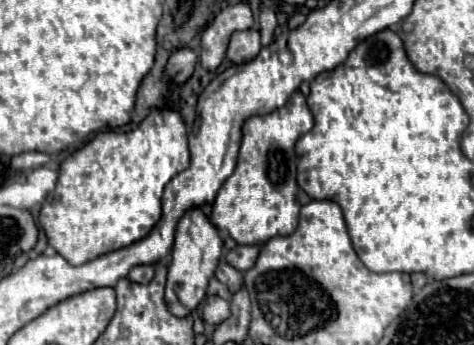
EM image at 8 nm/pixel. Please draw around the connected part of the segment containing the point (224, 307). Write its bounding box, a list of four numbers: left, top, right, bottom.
[203,295,231,325]

